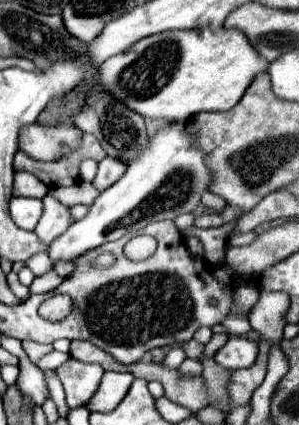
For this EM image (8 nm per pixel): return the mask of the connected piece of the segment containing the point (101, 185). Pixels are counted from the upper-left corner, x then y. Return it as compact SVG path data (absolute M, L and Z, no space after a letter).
M107 156L105 160L99 162L99 170L97 170L97 176L95 176L95 180L93 180L95 188L105 190L107 186L115 184L115 182L125 174L125 170L127 170L127 164L125 164L123 160Z

